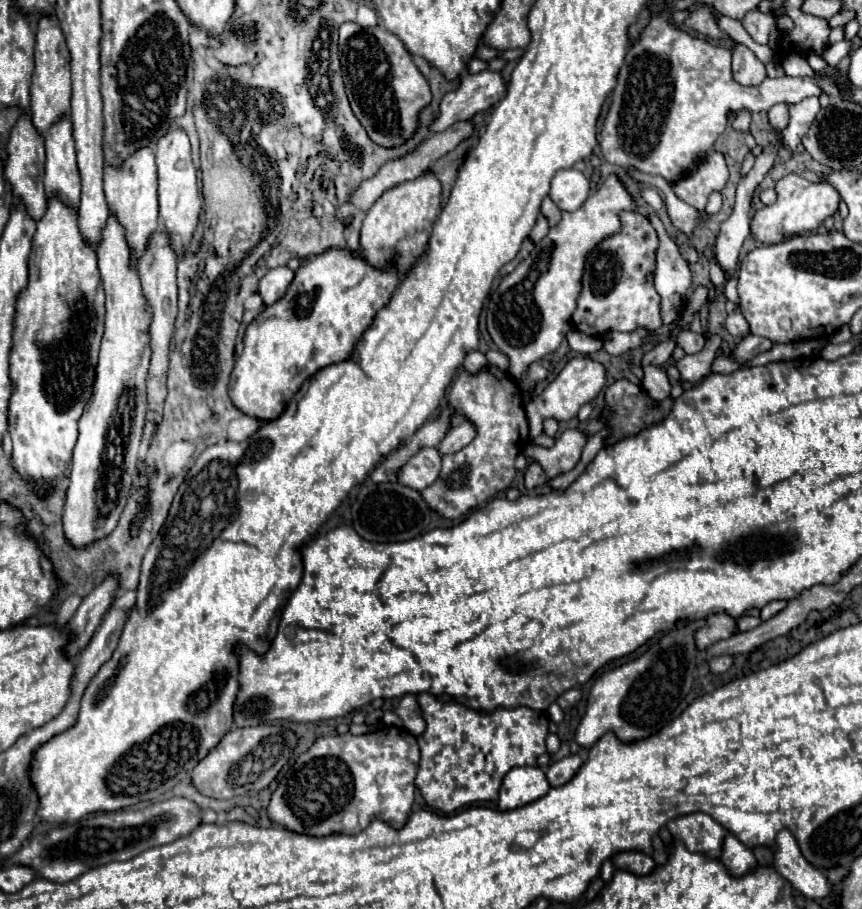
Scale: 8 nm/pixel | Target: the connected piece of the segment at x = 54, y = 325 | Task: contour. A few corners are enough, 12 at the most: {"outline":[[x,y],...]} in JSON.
{"outline":[[48,198],[10,350],[12,464],[64,476],[104,286]]}

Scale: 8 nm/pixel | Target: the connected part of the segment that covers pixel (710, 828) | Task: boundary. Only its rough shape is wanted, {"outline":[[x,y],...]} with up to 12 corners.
{"outline":[[704,812],[668,822],[692,852],[720,854],[726,830]]}

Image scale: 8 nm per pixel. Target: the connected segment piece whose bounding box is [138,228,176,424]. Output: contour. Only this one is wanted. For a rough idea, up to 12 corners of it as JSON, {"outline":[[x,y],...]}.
{"outline":[[152,232],[138,268],[154,310],[146,420],[162,420],[176,318],[176,252]]}

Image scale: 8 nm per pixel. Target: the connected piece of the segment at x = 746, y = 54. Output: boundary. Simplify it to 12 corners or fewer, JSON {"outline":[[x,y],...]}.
{"outline":[[738,44],[732,56],[734,80],[756,86],[766,66]]}

